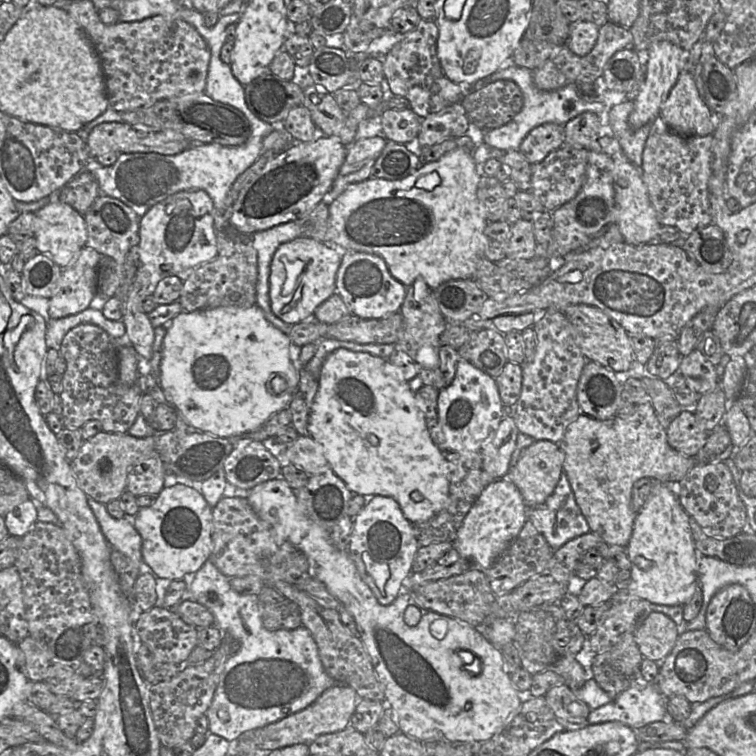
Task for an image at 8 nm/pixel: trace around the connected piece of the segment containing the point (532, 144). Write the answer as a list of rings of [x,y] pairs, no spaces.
[[[544,123],[533,128],[523,139],[519,151],[531,164],[541,162],[565,142],[564,126]]]

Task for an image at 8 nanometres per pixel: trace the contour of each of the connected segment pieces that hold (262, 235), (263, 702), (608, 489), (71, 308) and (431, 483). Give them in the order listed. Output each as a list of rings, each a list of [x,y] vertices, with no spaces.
[[[295,221],[283,223],[267,230],[257,231],[251,237],[258,255],[256,305],[263,311],[269,323],[288,335],[292,326],[276,317],[270,310],[270,274],[272,260],[279,246],[301,237],[299,223]]]
[[[209,559],[195,573],[186,599],[203,604],[212,612],[214,625],[221,631],[222,638],[228,635],[239,642],[239,647],[229,653],[205,713],[209,721],[209,733],[232,742],[245,732],[262,728],[307,708],[325,690],[337,684],[324,670],[316,642],[308,629],[301,625],[294,630],[267,630],[263,626],[258,596],[236,592],[230,585],[230,578],[223,575]]]
[[[649,400],[638,404],[631,414],[616,414],[608,420],[597,420],[580,413],[567,426],[560,446],[564,452],[563,471],[590,531],[601,536],[610,545],[626,547],[626,553],[636,517],[631,504],[634,483],[649,477],[656,481],[677,484],[697,464],[695,458],[681,454],[669,445],[666,431]]]
[[[85,247],[61,270],[58,291],[49,299],[52,319],[75,315],[90,307],[97,294],[100,261],[99,253]]]
[[[341,347],[329,354],[320,370],[319,388],[308,420],[308,435],[322,448],[329,467],[353,494],[393,498],[412,524],[424,522],[449,504],[448,462],[432,441],[409,382],[388,359]]]

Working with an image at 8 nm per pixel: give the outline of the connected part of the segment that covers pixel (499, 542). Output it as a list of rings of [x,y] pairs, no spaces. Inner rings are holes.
[[[507,478],[491,482],[478,496],[460,527],[453,546],[470,567],[485,571],[517,537],[527,520],[527,506],[518,488]]]

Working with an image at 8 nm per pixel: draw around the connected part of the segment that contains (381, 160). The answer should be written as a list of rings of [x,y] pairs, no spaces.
[[[386,141],[371,170],[371,177],[402,180],[418,170],[420,159],[406,144]]]

